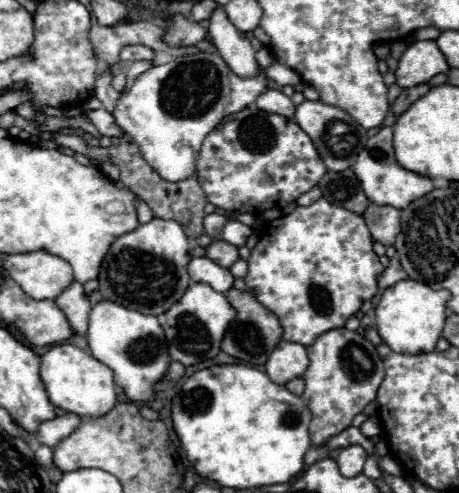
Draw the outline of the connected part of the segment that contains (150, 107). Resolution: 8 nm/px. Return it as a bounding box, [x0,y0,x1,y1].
[114,53,268,181]

